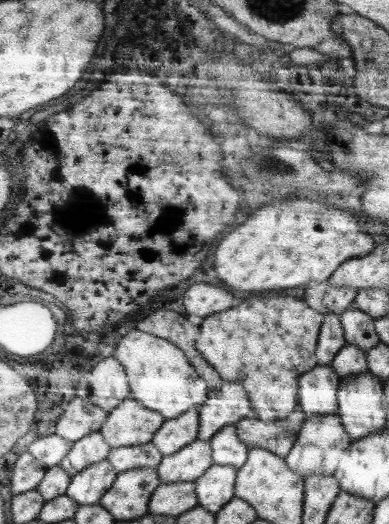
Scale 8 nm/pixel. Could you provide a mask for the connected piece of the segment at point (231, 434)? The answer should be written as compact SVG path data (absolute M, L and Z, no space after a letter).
M234 425L223 426L209 444L212 448L212 465L230 465L239 470L248 458L248 448L239 440Z

